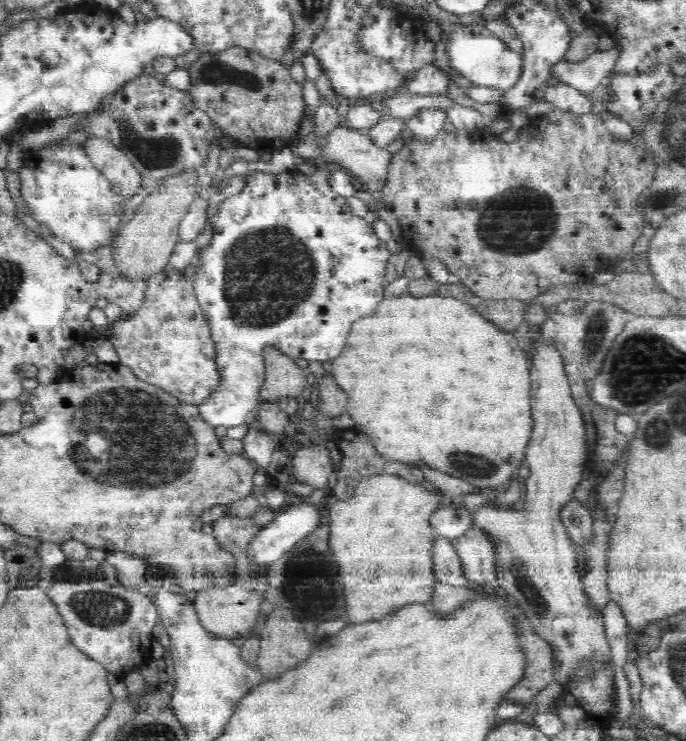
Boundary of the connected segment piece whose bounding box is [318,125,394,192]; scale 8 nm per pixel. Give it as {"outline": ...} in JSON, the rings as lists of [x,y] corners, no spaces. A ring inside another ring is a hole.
{"outline":[[[342,125],[333,132],[326,152],[318,161],[328,162],[334,167],[347,168],[352,174],[359,176],[366,189],[380,192],[388,184],[389,172],[393,168],[394,154],[390,151],[388,147],[382,147],[372,140],[367,131]]]}

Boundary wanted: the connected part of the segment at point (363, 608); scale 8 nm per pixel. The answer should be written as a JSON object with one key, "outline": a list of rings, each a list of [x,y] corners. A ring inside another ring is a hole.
{"outline":[[[374,475],[358,485],[354,496],[348,500],[328,497],[322,504],[328,521],[326,544],[338,564],[338,576],[344,586],[346,598],[345,620],[348,624],[382,620],[394,616],[398,609],[416,601],[428,603],[433,592],[435,577],[431,568],[430,548],[434,534],[428,526],[432,510],[445,502],[438,492],[414,486],[396,475]]]}

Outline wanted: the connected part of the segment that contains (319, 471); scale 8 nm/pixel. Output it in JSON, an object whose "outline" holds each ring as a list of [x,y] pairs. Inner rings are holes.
{"outline":[[[314,442],[313,445],[298,449],[291,458],[293,479],[307,482],[318,489],[326,486],[332,471],[333,461],[330,450],[322,442]]]}

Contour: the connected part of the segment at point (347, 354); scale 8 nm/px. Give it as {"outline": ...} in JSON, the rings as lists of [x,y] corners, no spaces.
{"outline":[[[439,292],[420,297],[410,294],[400,295],[398,298],[382,299],[370,316],[361,318],[353,324],[346,346],[333,359],[331,370],[334,372],[336,382],[342,388],[354,390],[356,386],[356,398],[346,405],[346,411],[353,418],[357,428],[371,436],[374,446],[382,456],[411,465],[424,464],[418,462],[420,458],[424,458],[430,467],[434,468],[436,464],[436,469],[463,480],[472,488],[477,487],[482,491],[496,489],[517,475],[520,463],[525,459],[525,450],[530,444],[535,423],[533,413],[530,412],[531,376],[528,376],[531,368],[530,355],[524,343],[516,339],[512,333],[502,330],[500,326],[476,312],[466,301],[453,296],[442,296]]]}

